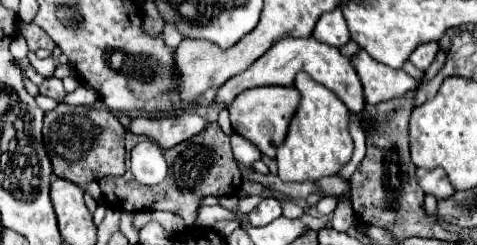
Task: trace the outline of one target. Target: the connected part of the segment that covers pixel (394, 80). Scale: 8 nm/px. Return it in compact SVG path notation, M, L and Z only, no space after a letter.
M364 49L352 55L350 63L362 81L366 103L372 103L372 105L404 95L406 91L414 89L418 83L402 69L392 69L384 63L374 61Z

